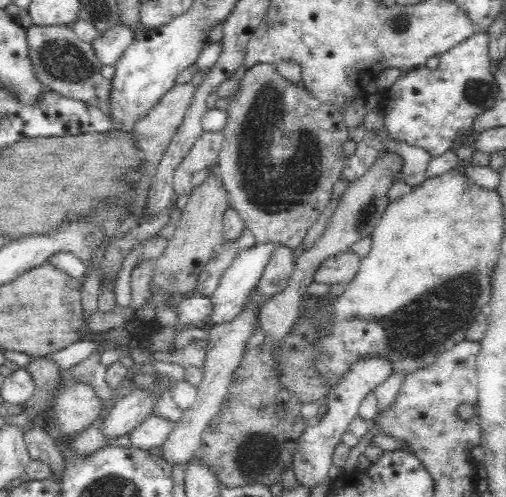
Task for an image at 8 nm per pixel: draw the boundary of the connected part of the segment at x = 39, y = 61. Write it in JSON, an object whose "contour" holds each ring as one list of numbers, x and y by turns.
{"contour":[[32,24,26,28,26,39,27,47,29,47,27,56,34,70,34,77,43,86,67,98,99,106,108,116,110,80,101,75,102,64,95,55,91,43,83,42,73,32,71,25,66,24,50,24,49,26]]}

